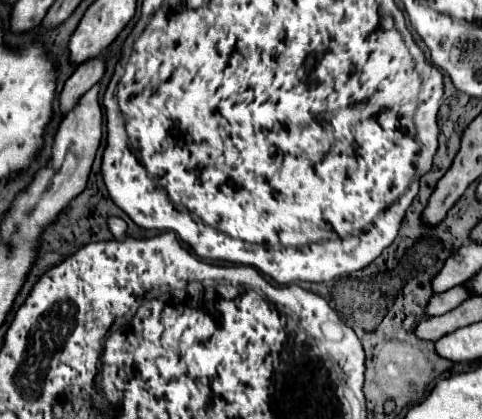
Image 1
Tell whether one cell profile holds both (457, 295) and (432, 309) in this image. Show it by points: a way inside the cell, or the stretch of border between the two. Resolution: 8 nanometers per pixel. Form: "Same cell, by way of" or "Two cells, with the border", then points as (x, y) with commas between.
Same cell, by way of (444, 307)

